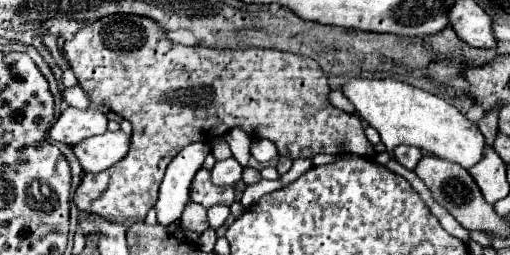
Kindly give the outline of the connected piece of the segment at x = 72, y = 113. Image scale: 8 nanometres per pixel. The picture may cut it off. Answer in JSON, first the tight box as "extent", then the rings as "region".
{"extent":[50,108,108,146],"region":[[[66,108],[60,118],[50,128],[50,138],[76,146],[78,142],[104,134],[108,128],[108,118],[98,108]]]}

